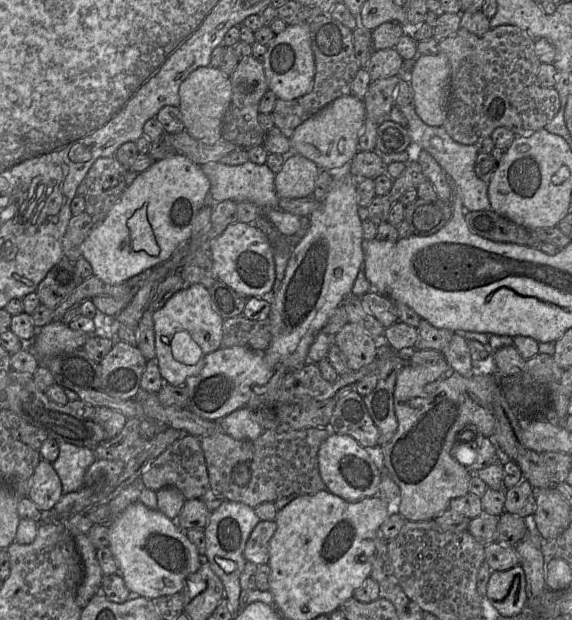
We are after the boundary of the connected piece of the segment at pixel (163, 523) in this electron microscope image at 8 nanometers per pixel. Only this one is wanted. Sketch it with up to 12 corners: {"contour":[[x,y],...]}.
{"contour":[[130,504],[108,524],[131,594],[181,593],[200,568],[185,531]]}

